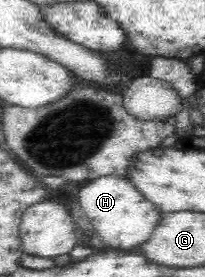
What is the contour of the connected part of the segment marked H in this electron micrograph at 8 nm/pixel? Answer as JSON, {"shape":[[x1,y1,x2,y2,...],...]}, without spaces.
{"shape":[[99,176,88,181,80,188,77,202,90,220,95,234,104,242,105,248,137,249,151,235,152,228,162,215,159,208,146,200,126,176]]}

